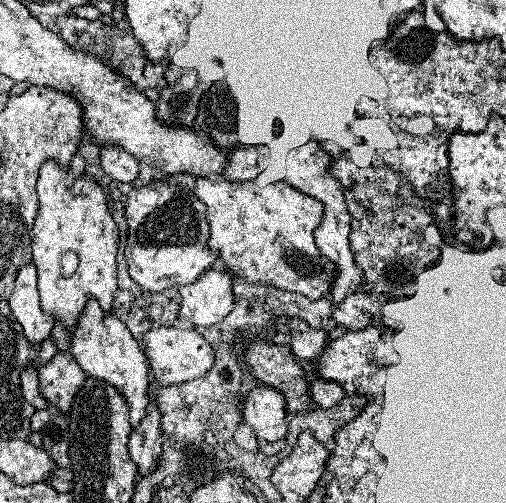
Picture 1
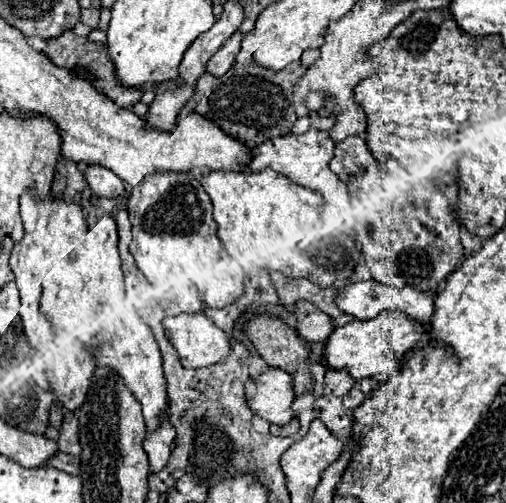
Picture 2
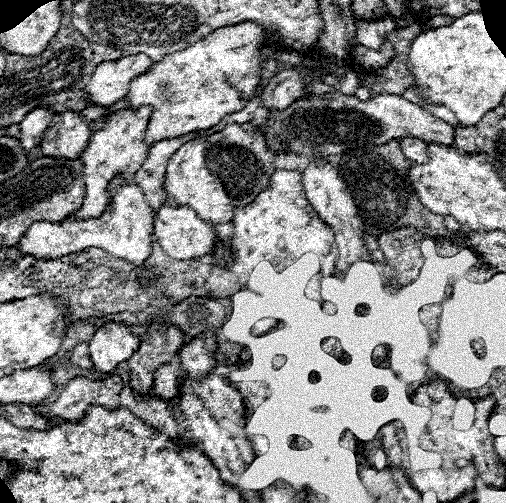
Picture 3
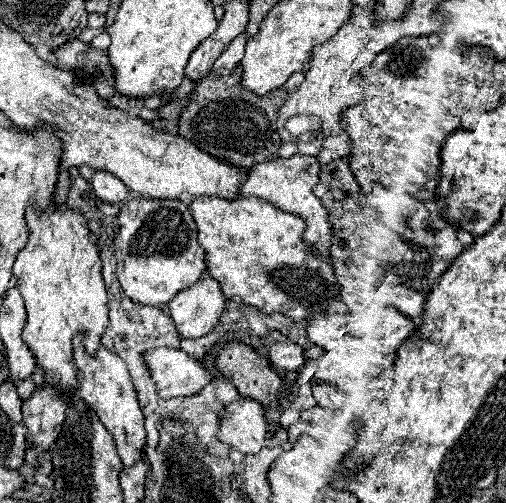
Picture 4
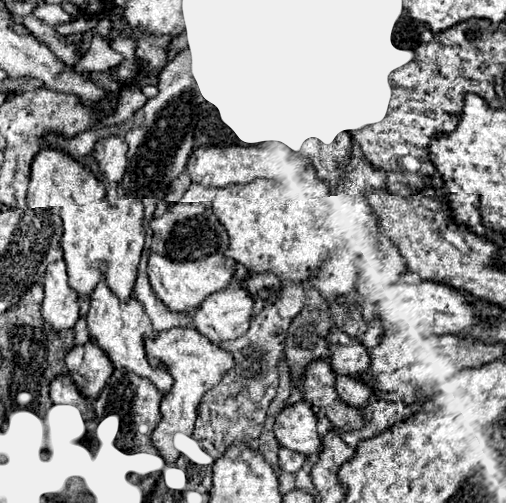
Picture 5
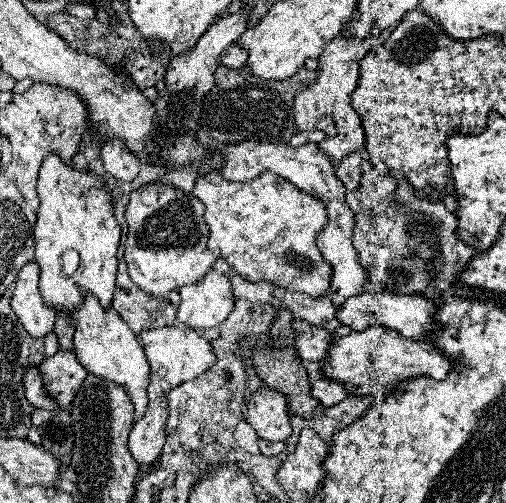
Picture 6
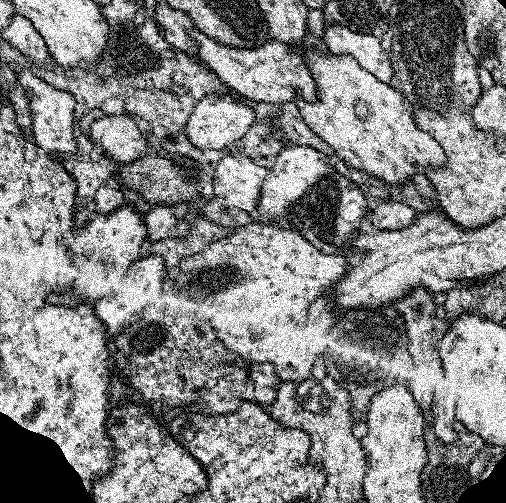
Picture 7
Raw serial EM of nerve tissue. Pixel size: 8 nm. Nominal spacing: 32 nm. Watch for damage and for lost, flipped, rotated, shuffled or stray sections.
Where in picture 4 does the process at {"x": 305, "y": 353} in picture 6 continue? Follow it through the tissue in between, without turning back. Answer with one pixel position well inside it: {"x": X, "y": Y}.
{"x": 283, "y": 354}

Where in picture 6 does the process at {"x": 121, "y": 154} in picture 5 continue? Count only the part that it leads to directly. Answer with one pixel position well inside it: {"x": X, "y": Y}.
{"x": 119, "y": 163}

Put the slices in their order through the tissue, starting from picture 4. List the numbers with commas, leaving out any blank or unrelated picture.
4, 2, 7, 1, 6, 3, 5

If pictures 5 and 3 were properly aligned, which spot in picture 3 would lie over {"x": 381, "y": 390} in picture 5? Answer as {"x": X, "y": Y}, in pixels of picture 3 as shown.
{"x": 182, "y": 406}

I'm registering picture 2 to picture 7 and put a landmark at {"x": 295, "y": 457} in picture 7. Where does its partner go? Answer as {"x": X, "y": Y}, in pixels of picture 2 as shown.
{"x": 378, "y": 81}

